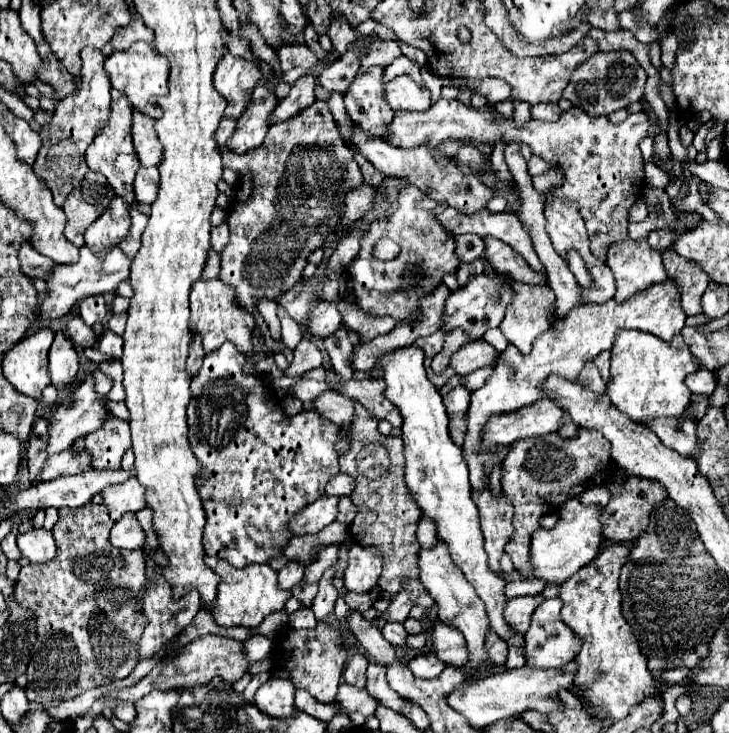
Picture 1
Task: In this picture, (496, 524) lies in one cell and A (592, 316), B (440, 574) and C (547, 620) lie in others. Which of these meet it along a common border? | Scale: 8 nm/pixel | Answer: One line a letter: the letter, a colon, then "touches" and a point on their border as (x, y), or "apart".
A: touches (480, 491)
B: apart
C: apart

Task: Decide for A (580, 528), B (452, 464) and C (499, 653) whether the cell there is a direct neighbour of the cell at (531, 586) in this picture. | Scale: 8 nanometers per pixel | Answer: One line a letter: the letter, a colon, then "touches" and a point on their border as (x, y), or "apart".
A: touches (541, 579)
B: touches (504, 591)
C: apart

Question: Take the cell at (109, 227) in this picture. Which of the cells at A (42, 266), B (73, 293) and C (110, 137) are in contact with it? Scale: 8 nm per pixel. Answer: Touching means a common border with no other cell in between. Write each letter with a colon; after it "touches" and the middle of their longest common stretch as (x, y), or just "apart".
A: apart
B: touches (102, 251)
C: touches (124, 198)

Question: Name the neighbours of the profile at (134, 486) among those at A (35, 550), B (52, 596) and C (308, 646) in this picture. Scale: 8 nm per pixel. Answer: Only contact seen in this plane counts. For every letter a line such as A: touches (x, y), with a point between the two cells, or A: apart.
A: apart
B: touches (108, 512)
C: apart

